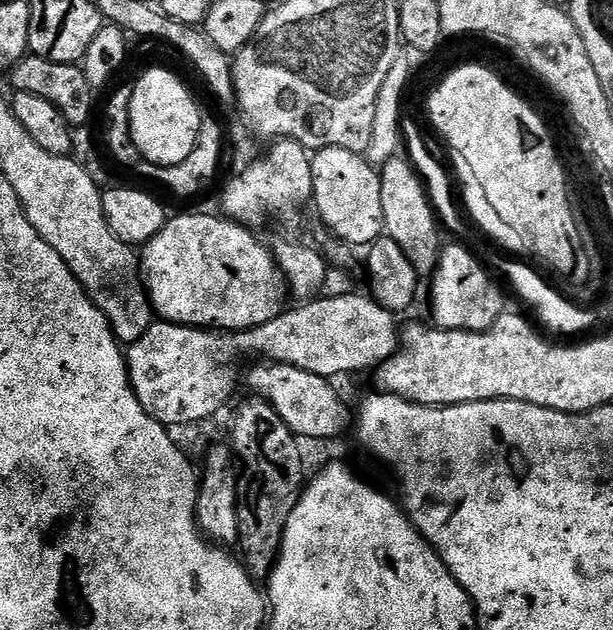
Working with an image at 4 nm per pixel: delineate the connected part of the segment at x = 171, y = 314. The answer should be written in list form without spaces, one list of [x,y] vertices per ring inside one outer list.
[[[177,215],[174,219],[172,216],[165,228],[140,248],[141,277],[150,305],[164,322],[220,329],[225,333],[246,331],[281,314],[287,303],[287,291],[270,248],[259,243],[250,228],[217,215]]]

